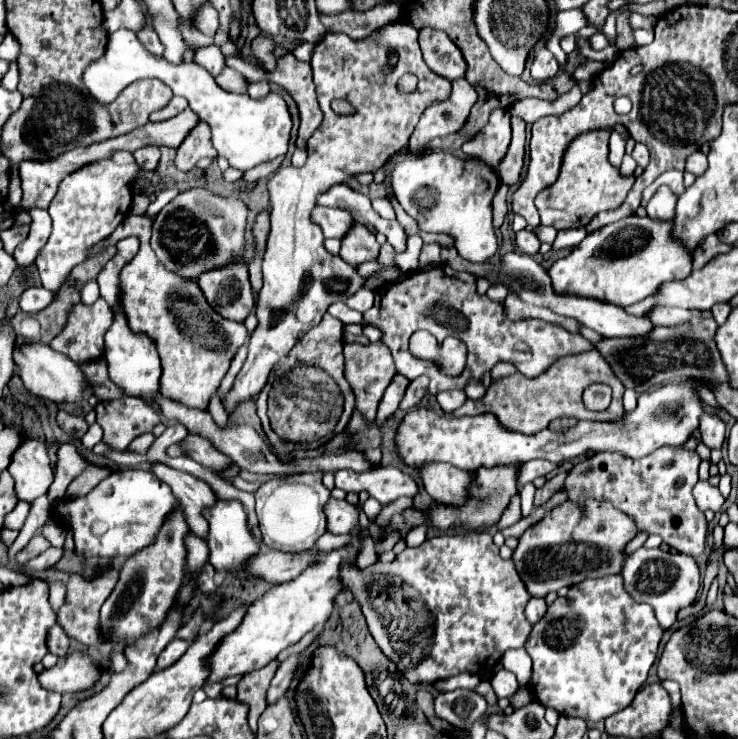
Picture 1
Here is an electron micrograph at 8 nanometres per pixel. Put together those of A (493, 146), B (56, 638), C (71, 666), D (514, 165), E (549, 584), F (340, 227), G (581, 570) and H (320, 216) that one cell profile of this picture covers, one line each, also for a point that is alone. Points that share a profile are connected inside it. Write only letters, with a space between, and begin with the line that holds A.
A
B
C
D
E G
F H

